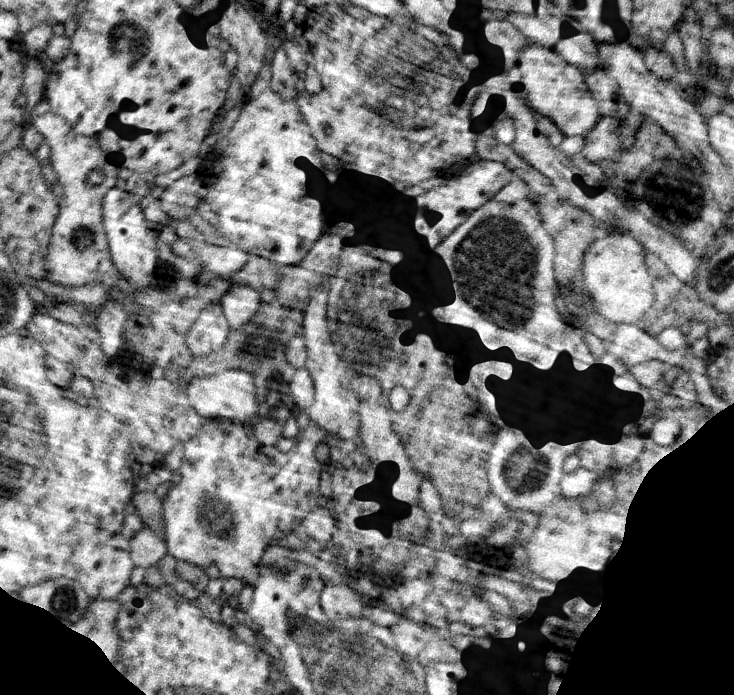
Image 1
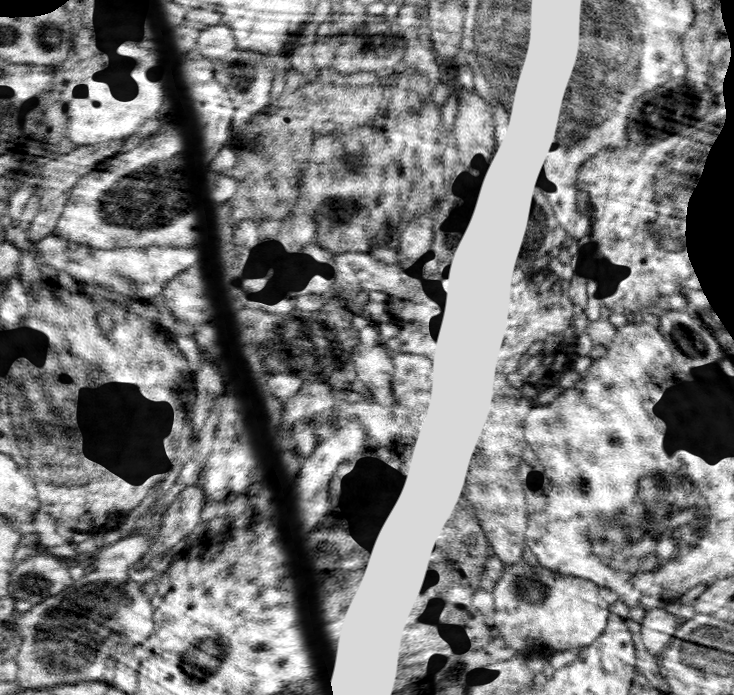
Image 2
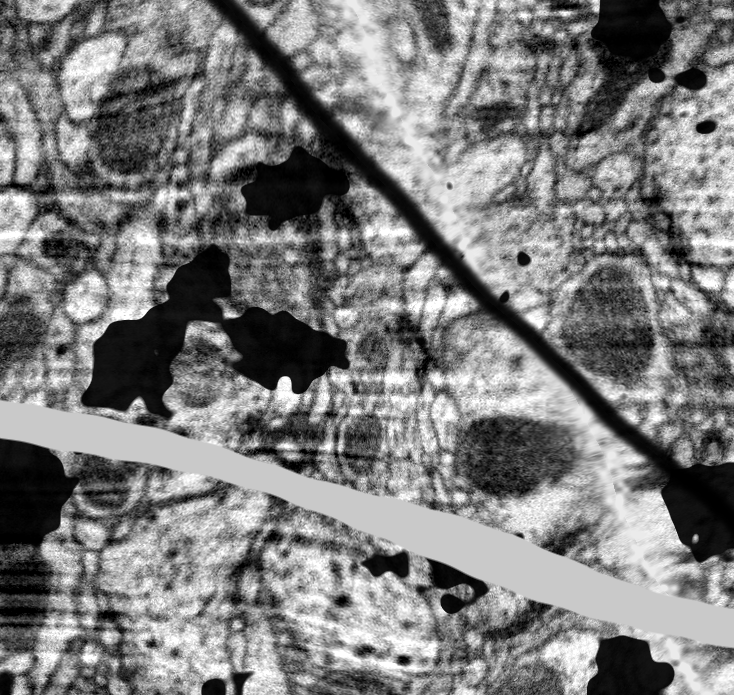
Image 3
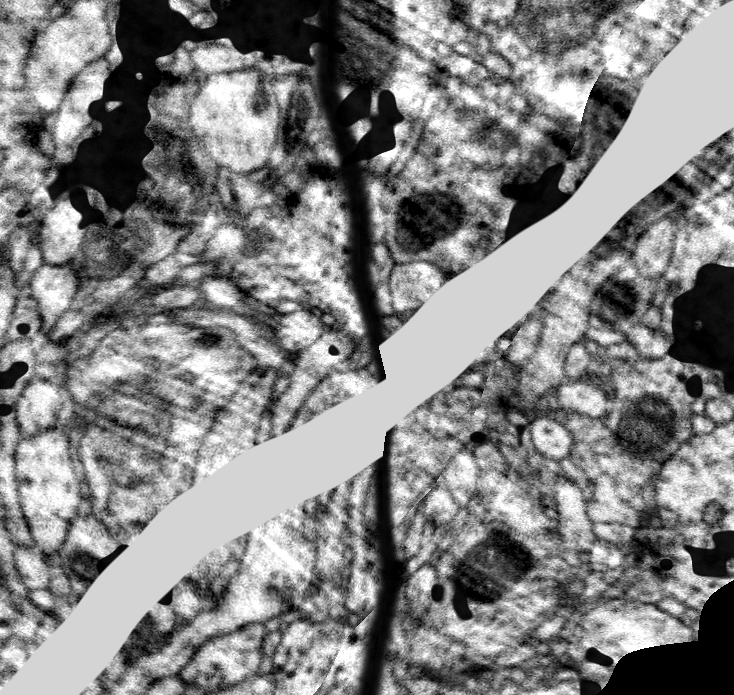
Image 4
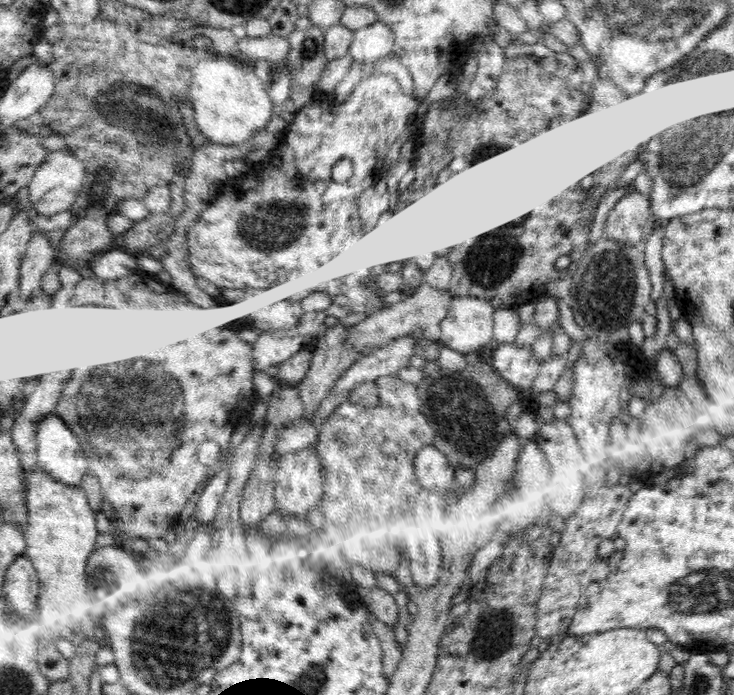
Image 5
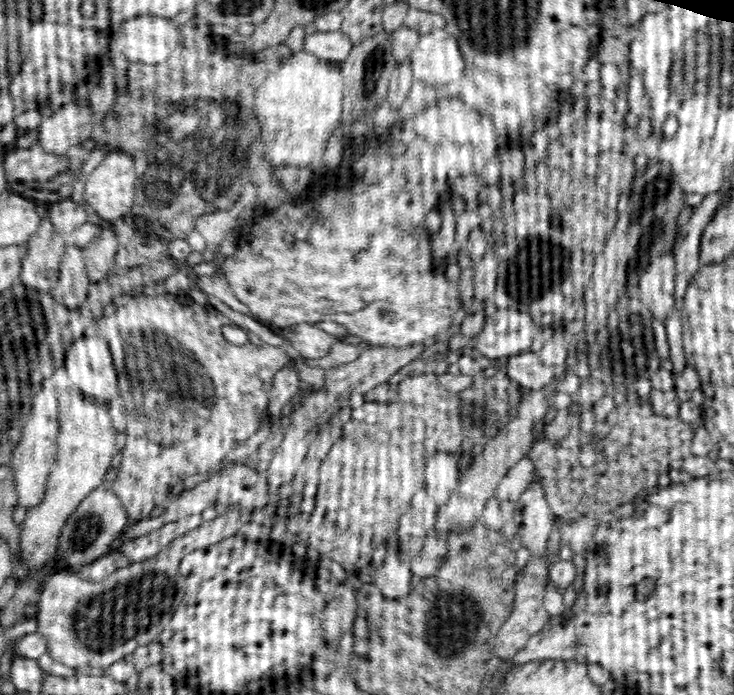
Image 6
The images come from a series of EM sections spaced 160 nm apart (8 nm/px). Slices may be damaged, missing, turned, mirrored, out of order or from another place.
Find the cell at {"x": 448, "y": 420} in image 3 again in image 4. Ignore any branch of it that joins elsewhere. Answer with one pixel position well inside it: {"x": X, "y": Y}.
{"x": 461, "y": 475}

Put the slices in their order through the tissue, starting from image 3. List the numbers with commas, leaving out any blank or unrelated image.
3, 4, 6, 5, 2, 1

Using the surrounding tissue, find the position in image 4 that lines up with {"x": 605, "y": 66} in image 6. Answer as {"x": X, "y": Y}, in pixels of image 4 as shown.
{"x": 463, "y": 36}

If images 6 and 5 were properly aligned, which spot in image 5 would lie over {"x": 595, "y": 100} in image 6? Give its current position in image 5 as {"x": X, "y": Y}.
{"x": 507, "y": 45}

